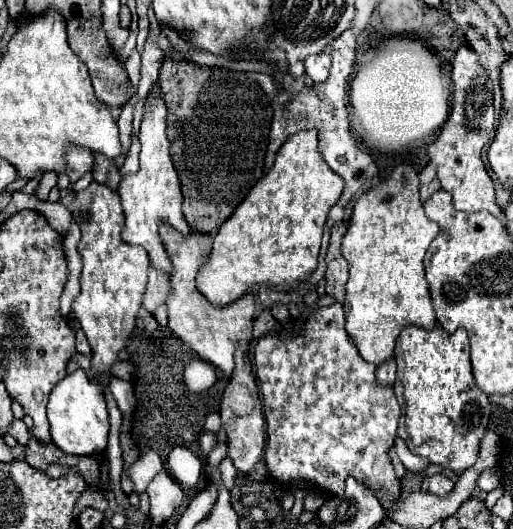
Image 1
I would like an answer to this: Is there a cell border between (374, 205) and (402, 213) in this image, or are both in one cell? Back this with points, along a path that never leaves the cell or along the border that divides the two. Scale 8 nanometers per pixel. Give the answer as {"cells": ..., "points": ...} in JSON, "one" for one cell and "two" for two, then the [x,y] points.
{"cells":"one","points":[[388,215],[399,219]]}

